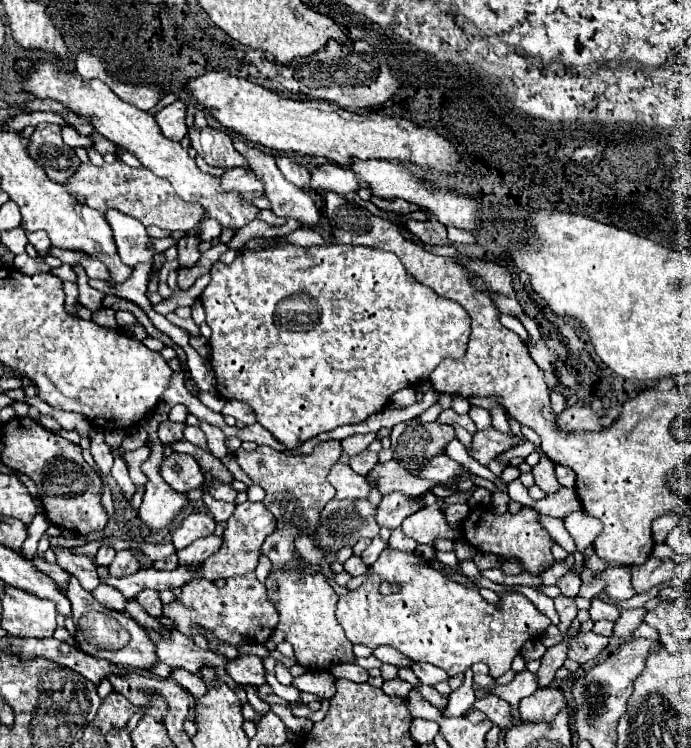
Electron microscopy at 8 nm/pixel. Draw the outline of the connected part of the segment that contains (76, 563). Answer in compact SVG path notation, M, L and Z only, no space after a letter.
M52 546L52 550L54 550L56 560L58 560L58 564L62 566L62 570L66 570L68 574L74 574L86 590L94 590L94 588L100 584L98 574L96 574L96 566L92 564L90 558L72 554L72 552L70 552L68 548L64 548L64 546Z

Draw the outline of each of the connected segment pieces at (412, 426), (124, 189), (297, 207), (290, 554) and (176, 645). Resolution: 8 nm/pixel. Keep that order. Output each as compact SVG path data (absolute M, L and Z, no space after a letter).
M418 420L400 422L392 428L392 452L406 470L416 472L428 458L442 454L448 442L454 438L454 430L448 424L422 423Z
M120 160L104 166L82 164L78 172L68 180L68 184L64 184L64 188L74 196L82 194L86 198L86 204L94 210L106 212L108 208L112 208L140 220L144 226L168 228L174 232L190 232L204 216L204 208L200 204L180 200L168 180L156 176L154 172L148 172L148 168L144 166L130 168Z
M234 138L234 148L242 152L242 156L248 160L250 168L258 174L258 178L266 186L266 198L272 202L272 212L282 218L294 218L300 220L304 226L312 228L318 222L318 210L312 202L312 198L292 186L284 174L278 170L274 156L262 152L260 148L252 146L244 138Z
M338 440L320 442L312 450L312 454L296 454L296 456L278 452L268 446L258 446L254 452L246 452L244 448L238 448L234 452L234 458L240 464L240 468L252 478L254 484L264 488L264 492L266 492L264 506L274 514L274 518L278 522L276 532L272 532L262 546L264 556L268 556L276 568L292 572L292 574L298 570L306 572L306 574L318 574L318 572L328 574L330 572L330 564L336 560L336 552L324 550L322 562L310 564L300 554L296 554L294 538L296 536L314 536L318 522L320 522L322 508L336 494L332 484L326 480L326 476L328 476L332 464L338 462L340 454L342 454L342 446Z
M146 628L146 632L150 640L154 640L158 660L164 662L166 666L172 666L172 668L178 666L178 668L190 670L192 674L200 674L200 666L204 666L206 662L208 666L212 664L212 668L216 668L216 676L222 682L226 682L232 690L238 688L236 682L232 682L232 678L224 670L224 664L228 662L228 658L222 658L214 652L198 648L196 644L192 644L190 638L186 638L182 632L176 632L176 630L170 632L170 638L162 638L162 634L152 628Z

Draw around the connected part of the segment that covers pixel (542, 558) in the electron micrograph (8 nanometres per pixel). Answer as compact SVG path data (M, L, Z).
M522 506L518 514L510 514L510 512L494 514L484 508L472 510L468 518L462 522L462 532L466 541L472 546L478 546L480 550L490 554L498 554L506 560L518 560L522 564L522 570L530 574L540 574L556 562L552 556L554 540L546 532L546 528L540 524L538 510L530 506Z

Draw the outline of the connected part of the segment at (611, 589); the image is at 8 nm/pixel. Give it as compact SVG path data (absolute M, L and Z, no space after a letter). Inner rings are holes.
M616 566L608 568L604 574L600 574L606 580L606 594L614 600L628 600L636 594L632 588L632 574L628 566Z

